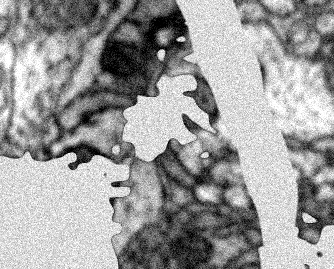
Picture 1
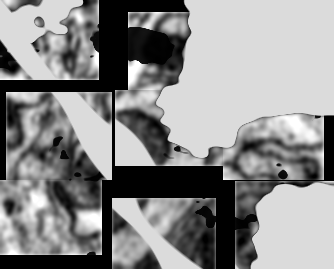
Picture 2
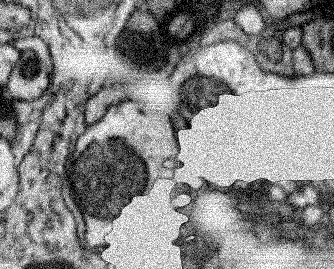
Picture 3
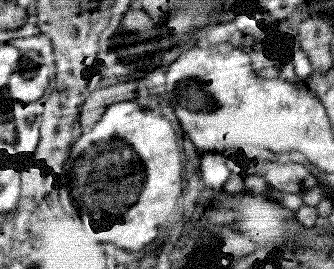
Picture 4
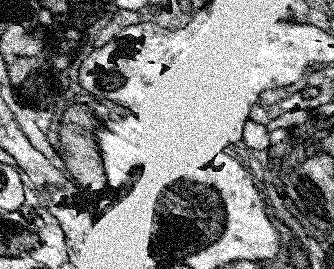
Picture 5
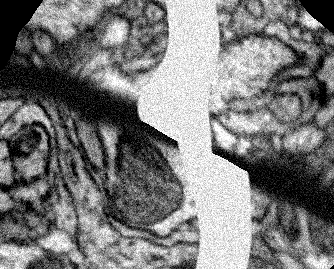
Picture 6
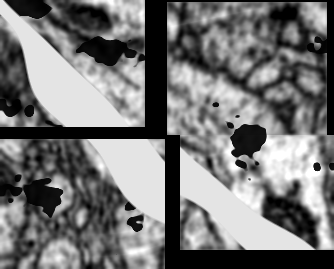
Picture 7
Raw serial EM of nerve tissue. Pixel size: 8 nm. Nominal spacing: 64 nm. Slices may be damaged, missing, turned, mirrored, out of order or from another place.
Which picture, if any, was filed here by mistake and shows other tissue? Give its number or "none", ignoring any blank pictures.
7

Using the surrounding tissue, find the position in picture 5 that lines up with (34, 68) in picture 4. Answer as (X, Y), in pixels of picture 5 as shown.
(0, 177)

